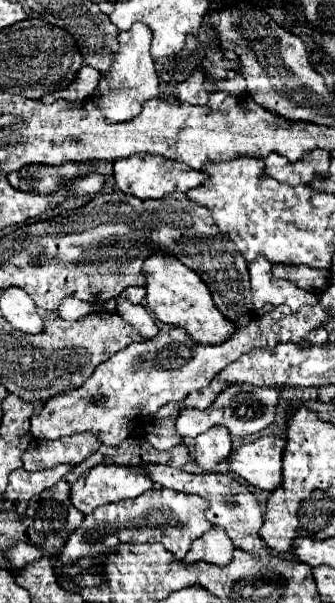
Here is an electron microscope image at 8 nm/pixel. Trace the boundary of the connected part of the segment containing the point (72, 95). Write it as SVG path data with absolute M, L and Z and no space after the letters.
M84 65L84 69L78 73L78 77L74 79L74 83L70 83L66 89L62 91L56 91L52 95L44 95L40 101L44 105L48 103L54 103L58 99L64 99L64 101L78 101L78 99L88 99L92 97L96 85L98 85L98 79L100 79L100 73L88 65Z

